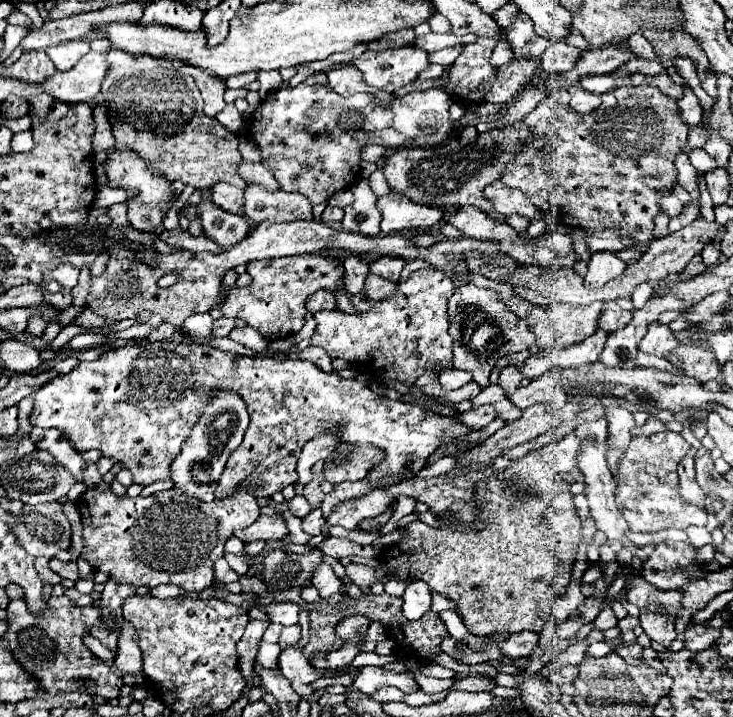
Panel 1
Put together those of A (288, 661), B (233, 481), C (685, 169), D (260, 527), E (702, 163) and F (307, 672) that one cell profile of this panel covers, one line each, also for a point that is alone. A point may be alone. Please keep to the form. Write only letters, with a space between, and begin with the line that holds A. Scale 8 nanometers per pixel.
A F
B
C
D
E

